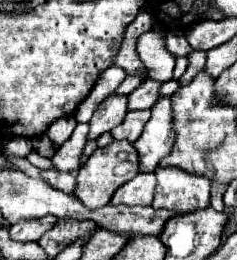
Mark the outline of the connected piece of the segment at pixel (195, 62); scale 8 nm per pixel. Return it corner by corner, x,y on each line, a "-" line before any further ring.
192,51
192,53
188,55
188,59
190,59
190,67
188,67
188,69
186,69
186,73
178,79
178,83
180,83
180,85
190,83
190,79
192,79
198,71
202,71
202,69
204,69
206,53
204,53
204,51

